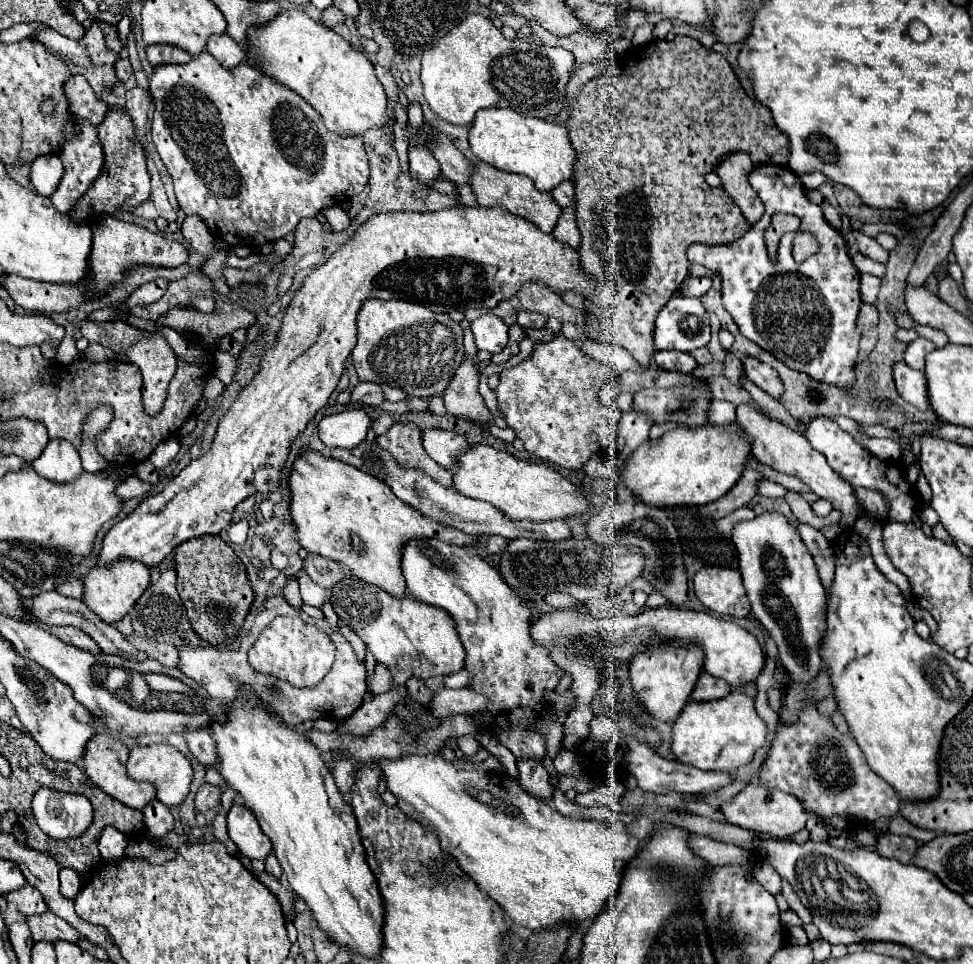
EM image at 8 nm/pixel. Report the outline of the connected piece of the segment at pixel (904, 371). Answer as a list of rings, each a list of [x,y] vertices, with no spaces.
[[[896,362],[894,366],[894,382],[898,394],[914,404],[922,412],[934,412],[930,402],[928,402],[928,386],[926,386],[926,376],[924,372],[912,370],[906,366],[906,362]]]

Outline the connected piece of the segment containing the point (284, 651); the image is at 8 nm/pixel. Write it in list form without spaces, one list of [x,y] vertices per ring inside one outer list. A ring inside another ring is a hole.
[[[282,616],[272,620],[270,626],[256,638],[252,648],[248,650],[248,660],[250,666],[260,674],[270,674],[278,680],[290,682],[292,686],[306,688],[316,686],[316,682],[320,682],[328,674],[335,654],[336,646],[324,630],[306,624],[296,616]]]

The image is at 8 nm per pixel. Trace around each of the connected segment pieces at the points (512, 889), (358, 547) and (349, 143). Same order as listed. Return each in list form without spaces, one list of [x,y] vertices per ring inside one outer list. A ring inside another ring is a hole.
[[[408,754],[394,760],[376,760],[374,766],[382,770],[388,790],[400,800],[398,808],[420,822],[426,830],[438,836],[446,856],[454,858],[460,870],[468,874],[476,886],[486,892],[510,916],[514,924],[530,930],[552,928],[558,922],[584,922],[604,912],[604,906],[614,898],[620,888],[622,874],[636,856],[640,842],[630,838],[624,822],[590,822],[572,820],[558,814],[544,802],[538,802],[522,786],[496,772],[458,770],[442,754]]]
[[[312,448],[304,450],[294,460],[288,476],[288,490],[290,518],[300,546],[312,554],[348,566],[360,580],[380,586],[396,598],[406,596],[406,584],[400,572],[400,550],[404,542],[410,538],[440,538],[448,544],[468,546],[478,540],[456,528],[444,528],[438,522],[424,518],[398,500],[384,482],[352,468],[350,464],[326,458]]]
[[[204,50],[202,54],[192,58],[188,64],[160,64],[160,66],[156,66],[152,72],[152,78],[150,78],[150,92],[154,98],[154,106],[156,106],[150,136],[152,136],[152,142],[156,144],[156,150],[164,162],[164,166],[168,168],[168,174],[174,180],[174,192],[176,192],[176,200],[178,200],[180,210],[186,216],[190,216],[190,214],[200,216],[204,220],[204,224],[208,226],[208,230],[212,232],[212,236],[220,242],[226,242],[228,246],[256,248],[264,242],[276,242],[276,240],[284,238],[286,234],[294,232],[294,228],[298,226],[298,222],[302,218],[314,218],[324,208],[346,204],[352,196],[360,194],[364,190],[364,186],[368,184],[370,162],[368,162],[362,138],[360,136],[344,138],[344,136],[330,132],[324,126],[320,114],[302,96],[298,96],[294,90],[286,88],[284,84],[272,80],[270,76],[262,74],[260,70],[256,70],[248,62],[242,62],[240,66],[226,70]]]

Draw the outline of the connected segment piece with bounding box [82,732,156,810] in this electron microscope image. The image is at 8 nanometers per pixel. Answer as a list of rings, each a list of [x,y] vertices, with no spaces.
[[[100,732],[96,734],[86,750],[84,750],[84,756],[82,756],[82,770],[84,774],[104,792],[108,792],[112,798],[120,800],[124,806],[128,808],[134,808],[134,810],[142,810],[150,800],[156,798],[154,794],[154,786],[148,786],[148,782],[132,782],[128,776],[126,776],[126,760],[128,760],[128,748],[116,740],[112,734],[108,732]]]

